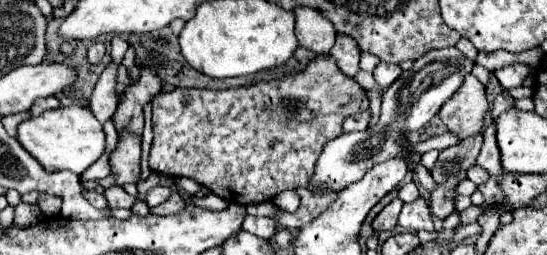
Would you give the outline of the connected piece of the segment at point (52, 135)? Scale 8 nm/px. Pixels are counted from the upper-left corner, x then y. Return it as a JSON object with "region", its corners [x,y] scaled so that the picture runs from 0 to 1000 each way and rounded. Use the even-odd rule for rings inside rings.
{"region":[[[155,416],[104,424],[60,455],[35,486],[31,549],[49,580],[49,596],[57,596],[57,612],[64,612],[64,627],[71,627],[71,643],[79,643],[79,659],[86,659],[86,675],[130,667],[148,682],[192,596],[188,486]]]}

